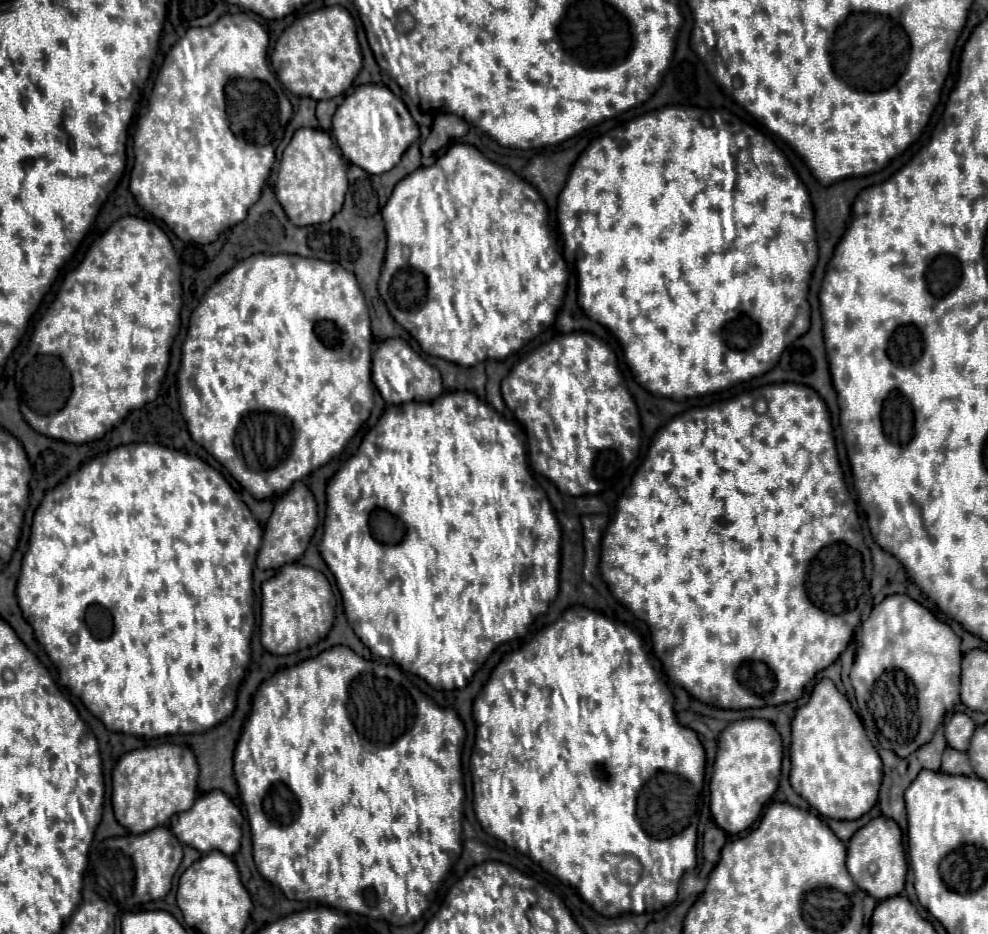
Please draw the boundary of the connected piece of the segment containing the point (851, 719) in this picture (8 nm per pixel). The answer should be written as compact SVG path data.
M830 679L816 683L808 703L796 709L790 743L790 785L822 817L858 819L872 809L882 781L882 759L850 701Z

